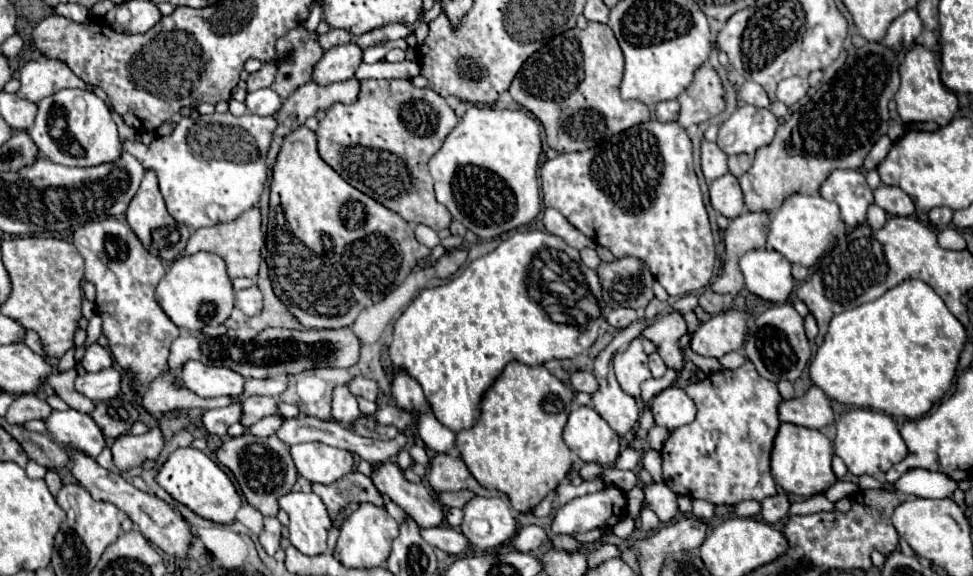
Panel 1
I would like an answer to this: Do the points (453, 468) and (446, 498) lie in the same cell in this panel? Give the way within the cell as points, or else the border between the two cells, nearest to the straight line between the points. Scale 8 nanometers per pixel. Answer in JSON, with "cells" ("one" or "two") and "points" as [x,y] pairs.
{"cells":"two","points":[[437,494],[461,490],[470,490],[476,493],[477,496]]}

